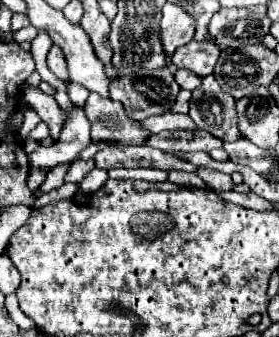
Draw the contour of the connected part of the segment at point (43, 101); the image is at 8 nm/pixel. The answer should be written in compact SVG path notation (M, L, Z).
M23 84L21 94L35 108L35 112L41 116L41 120L49 126L49 136L53 138L53 142L57 142L57 138L59 138L59 134L63 130L63 124L65 124L69 114L55 102L53 96L47 96L41 88Z

